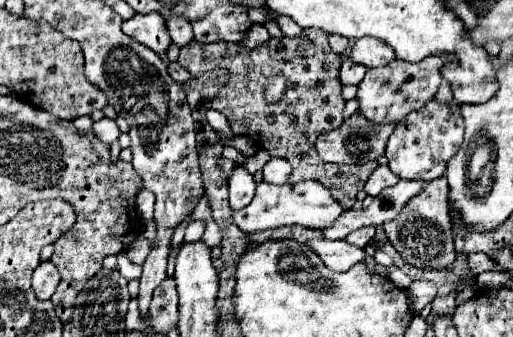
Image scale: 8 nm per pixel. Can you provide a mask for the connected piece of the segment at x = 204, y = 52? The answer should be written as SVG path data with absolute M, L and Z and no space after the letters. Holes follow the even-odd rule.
M304 29L300 37L282 37L270 39L266 45L248 49L240 45L230 45L218 41L214 45L202 45L194 41L190 47L180 49L178 63L186 67L194 77L214 67L226 67L230 73L228 83L214 97L214 109L224 113L234 135L246 135L254 141L260 141L272 157L282 157L292 165L292 175L288 183L298 181L318 181L322 183L332 197L342 205L342 209L352 209L356 193L364 187L370 173L378 167L376 161L362 165L334 165L318 157L314 141L318 135L338 128L344 121L344 97L340 83L340 65L342 57L332 53L328 45L328 35L320 29ZM282 73L288 77L290 89L282 103L266 105L262 97L262 85L274 75Z

